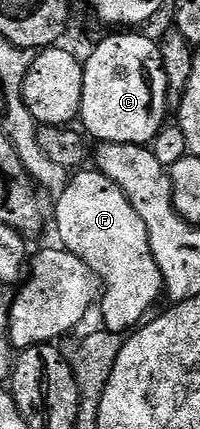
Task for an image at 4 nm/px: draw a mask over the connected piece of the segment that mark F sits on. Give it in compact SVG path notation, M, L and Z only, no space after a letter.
M79 170L68 179L66 190L55 203L55 224L59 227L62 247L88 264L101 281L101 304L106 331L127 334L144 323L147 311L163 292L163 275L153 258L149 234L138 208L132 204L123 189L119 188L98 170Z

